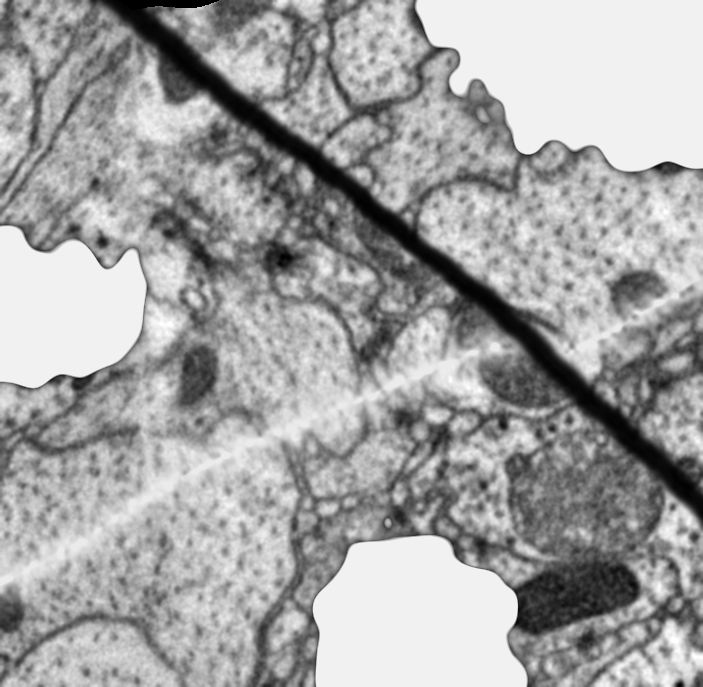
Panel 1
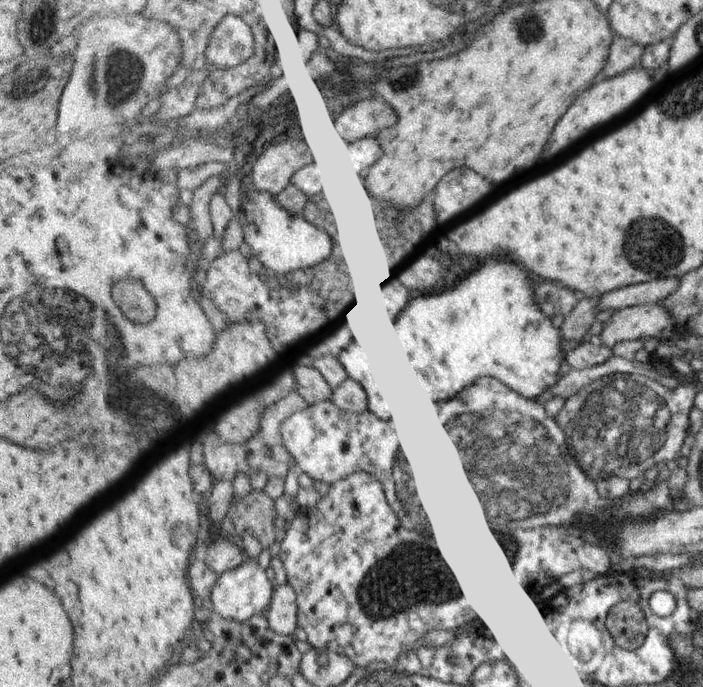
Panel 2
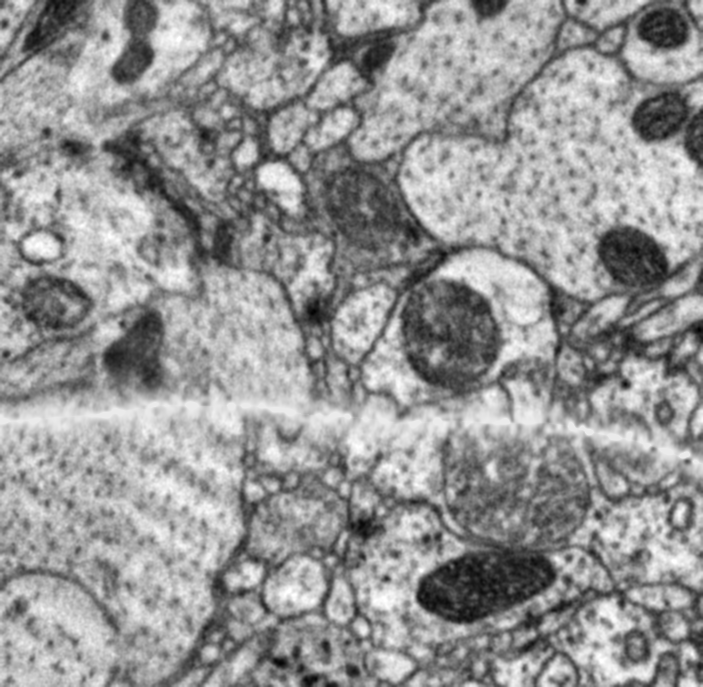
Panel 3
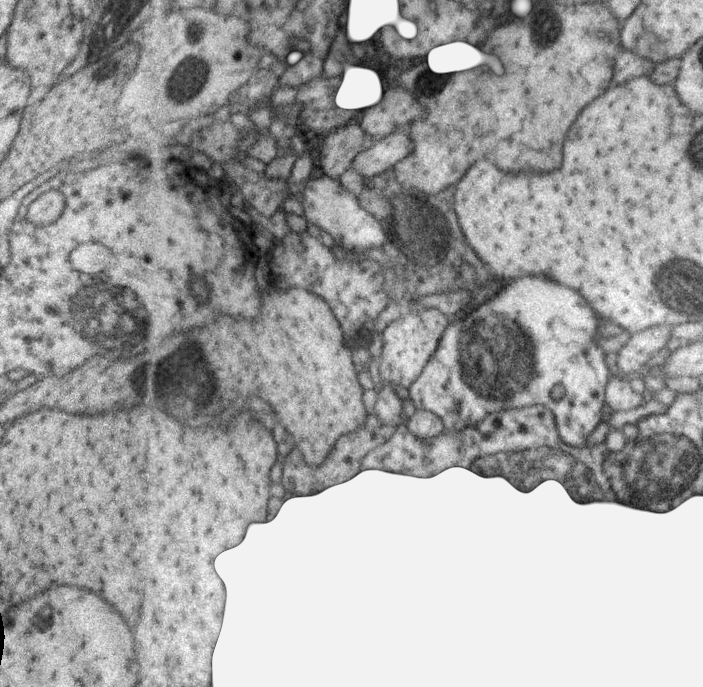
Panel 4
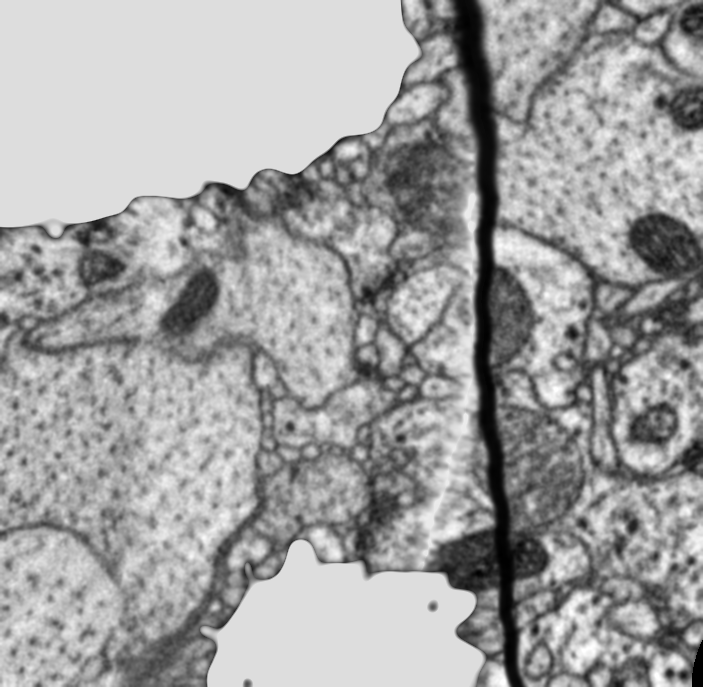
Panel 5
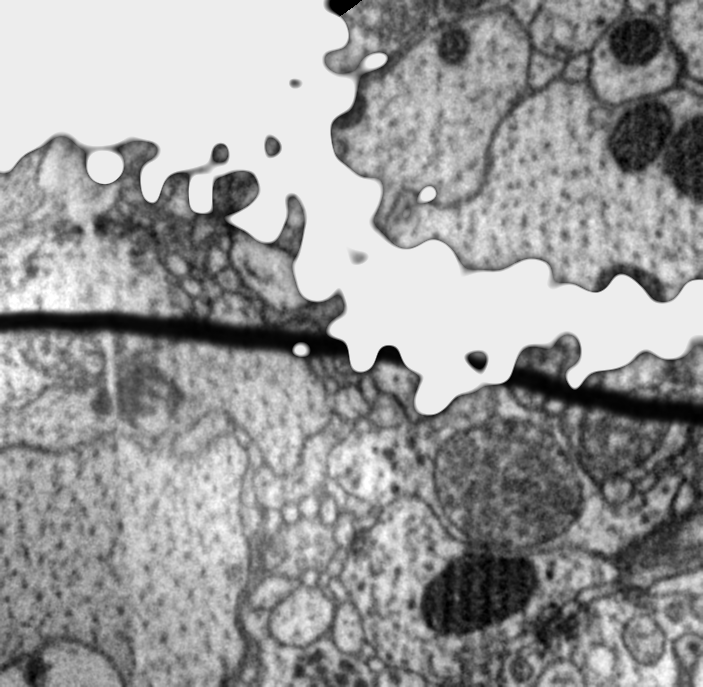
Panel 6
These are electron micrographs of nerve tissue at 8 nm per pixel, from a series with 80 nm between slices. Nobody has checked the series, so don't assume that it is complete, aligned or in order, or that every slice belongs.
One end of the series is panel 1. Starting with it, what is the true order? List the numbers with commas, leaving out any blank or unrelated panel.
1, 5, 3, 4, 6, 2

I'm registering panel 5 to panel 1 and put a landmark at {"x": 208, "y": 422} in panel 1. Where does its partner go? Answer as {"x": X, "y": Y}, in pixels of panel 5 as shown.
{"x": 207, "y": 336}

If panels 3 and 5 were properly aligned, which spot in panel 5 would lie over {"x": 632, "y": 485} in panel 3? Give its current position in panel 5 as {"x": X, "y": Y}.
{"x": 623, "y": 474}

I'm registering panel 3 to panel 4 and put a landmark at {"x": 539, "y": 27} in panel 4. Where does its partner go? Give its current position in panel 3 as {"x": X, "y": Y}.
{"x": 478, "y": 4}

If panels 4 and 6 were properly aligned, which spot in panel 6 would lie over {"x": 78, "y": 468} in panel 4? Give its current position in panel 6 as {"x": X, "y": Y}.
{"x": 51, "y": 503}

